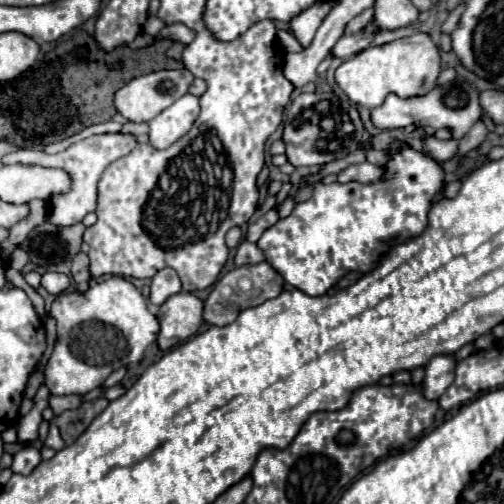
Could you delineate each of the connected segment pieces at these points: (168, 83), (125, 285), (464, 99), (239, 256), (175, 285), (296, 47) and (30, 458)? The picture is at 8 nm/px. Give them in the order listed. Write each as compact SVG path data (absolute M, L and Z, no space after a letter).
M189 69L155 71L155 73L149 73L149 75L141 75L141 77L129 81L125 87L121 87L115 93L115 107L129 121L135 121L135 123L151 121L157 113L161 113L165 107L169 107L173 101L177 101L181 95L185 95L193 79L195 77Z
M109 277L91 285L85 293L61 293L55 297L49 315L57 321L57 341L45 365L45 385L53 395L85 395L103 385L115 371L115 347L117 367L137 363L159 331L157 317L149 311L145 297L123 277Z
M457 77L449 85L437 85L427 95L421 95L421 97L401 99L397 95L389 95L383 105L379 105L371 111L371 119L377 129L395 129L395 127L403 129L407 125L433 127L433 129L445 127L453 133L453 139L461 139L483 115L477 99L479 99L479 91L465 79Z
M243 241L237 247L237 253L235 253L235 265L237 267L241 267L241 265L255 265L255 263L261 263L261 261L263 261L263 253L259 251L259 247L255 243Z
M165 267L165 269L157 271L157 275L155 275L153 281L151 281L149 301L151 301L153 305L161 305L165 299L169 299L169 297L175 295L175 293L181 293L179 275L177 275L171 267Z
M279 31L279 33L277 33L277 39L279 39L281 47L283 47L287 53L289 53L289 51L293 53L293 51L301 51L301 49L303 49L289 31Z
M27 445L27 447L21 447L15 455L13 455L13 473L21 473L21 475L29 475L37 465L41 463L41 455L35 447Z

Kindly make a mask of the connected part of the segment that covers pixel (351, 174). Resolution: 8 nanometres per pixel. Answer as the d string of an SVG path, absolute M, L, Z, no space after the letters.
M361 163L361 165L349 165L347 167L347 177L339 177L341 183L349 181L359 181L359 183L369 183L377 181L381 177L381 169L371 165L371 163Z

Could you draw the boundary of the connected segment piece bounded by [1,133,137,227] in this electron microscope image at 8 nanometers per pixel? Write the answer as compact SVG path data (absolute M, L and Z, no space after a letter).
M107 133L107 135L93 135L89 139L83 139L75 145L71 145L67 151L61 151L57 155L47 155L39 149L19 149L11 155L1 157L1 163L3 165L37 163L37 165L43 165L43 167L61 167L61 169L69 171L71 179L73 179L71 191L67 195L51 197L51 209L49 209L49 221L53 225L67 227L67 225L75 225L75 223L83 221L83 217L87 213L97 209L97 183L99 183L105 167L109 167L109 163L113 163L115 159L131 153L135 149L135 145L137 145L137 141L135 141L135 135L131 135L131 133Z

